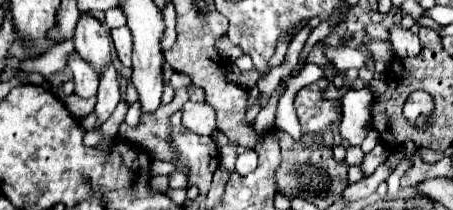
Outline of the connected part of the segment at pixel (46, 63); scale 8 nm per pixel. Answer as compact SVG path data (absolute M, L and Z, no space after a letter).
M67 40L67 42L61 42L59 46L55 46L53 50L47 52L47 56L41 56L41 58L35 58L35 60L23 60L23 64L19 64L19 70L21 72L41 72L45 76L45 80L53 86L59 86L65 82L72 80L73 76L68 76L65 72L65 66L67 66L67 54L73 50L73 42Z

